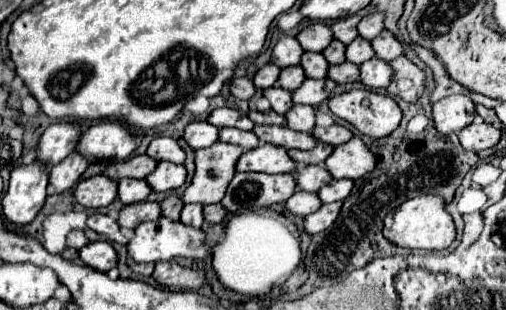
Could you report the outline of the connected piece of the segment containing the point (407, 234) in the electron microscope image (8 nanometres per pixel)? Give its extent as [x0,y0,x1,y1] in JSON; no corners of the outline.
[384,196,456,250]

